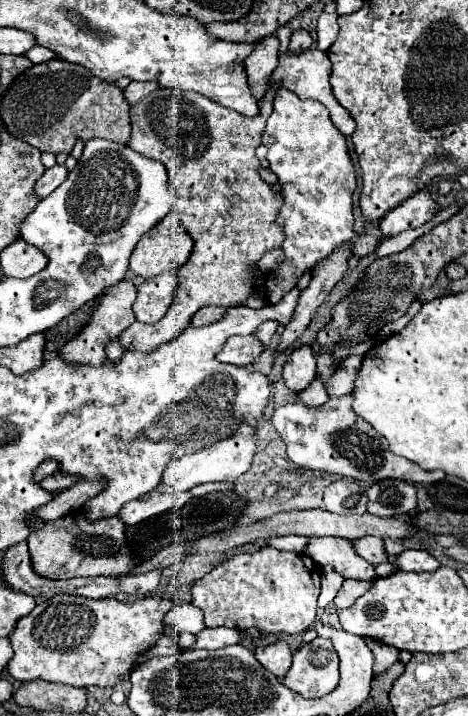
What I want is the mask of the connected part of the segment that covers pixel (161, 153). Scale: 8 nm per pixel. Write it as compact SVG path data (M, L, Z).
M130 82L124 88L124 96L130 104L132 134L130 148L162 162L170 176L170 190L176 196L172 210L178 214L182 226L194 240L194 250L188 262L178 270L178 288L172 306L156 324L134 322L128 330L120 334L120 342L126 350L150 352L156 346L176 338L188 324L196 310L202 306L234 306L248 300L254 292L252 266L270 250L280 248L284 242L284 228L276 224L278 212L282 208L282 194L276 192L268 182L258 176L260 160L256 158L256 148L262 144L260 136L264 132L266 120L262 116L246 118L236 110L218 106L210 98L196 92L180 92L172 88L162 88L158 82Z

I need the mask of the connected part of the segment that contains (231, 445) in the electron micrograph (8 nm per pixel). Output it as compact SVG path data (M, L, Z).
M240 422L240 426L228 438L172 460L164 470L162 482L180 492L190 490L202 482L234 482L238 476L250 470L252 458L256 454L256 440L258 440L258 428L250 426L248 422Z

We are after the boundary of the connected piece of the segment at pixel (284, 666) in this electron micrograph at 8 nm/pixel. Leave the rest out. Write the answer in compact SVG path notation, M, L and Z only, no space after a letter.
M284 640L256 648L254 656L266 670L276 674L278 678L284 678L286 672L290 670L290 666L292 666L292 652L290 652L290 646Z

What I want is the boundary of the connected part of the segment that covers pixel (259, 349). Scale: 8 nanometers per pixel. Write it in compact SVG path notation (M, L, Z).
M254 334L232 336L226 340L224 350L218 354L218 360L236 366L250 366L264 350L266 346Z

